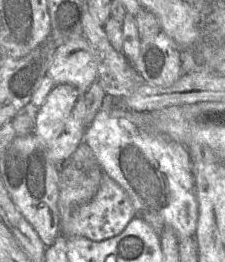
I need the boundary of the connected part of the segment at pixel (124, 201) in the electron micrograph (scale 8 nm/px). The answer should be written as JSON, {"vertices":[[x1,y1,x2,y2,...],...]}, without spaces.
{"vertices":[[103,171,97,193,74,212,69,222,62,225,62,234,66,237,82,236,93,241,102,241,120,234,134,217,136,212,129,195]]}

